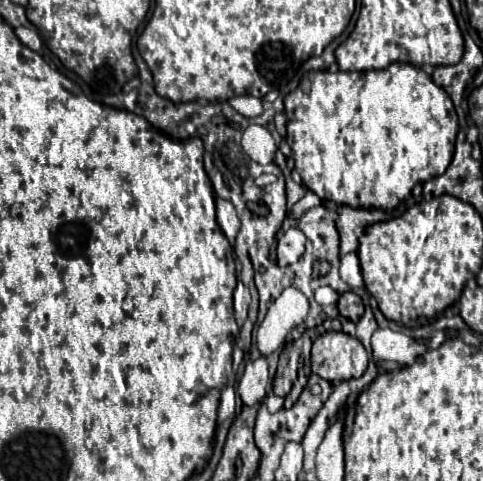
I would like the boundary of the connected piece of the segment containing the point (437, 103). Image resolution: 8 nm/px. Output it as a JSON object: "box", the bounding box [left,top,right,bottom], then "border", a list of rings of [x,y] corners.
{"box":[285,63,459,209],"border":[[[391,63],[387,69],[379,69],[379,71],[353,71],[353,73],[347,73],[347,71],[337,71],[337,73],[331,73],[331,71],[313,71],[311,75],[311,89],[305,91],[301,85],[289,93],[285,97],[285,115],[287,115],[287,143],[293,151],[293,159],[295,159],[295,169],[297,173],[301,175],[301,181],[303,185],[317,193],[321,197],[321,185],[323,189],[329,193],[329,197],[339,203],[339,205],[349,205],[349,207],[375,207],[375,209],[395,209],[409,193],[411,189],[417,185],[417,183],[425,183],[437,175],[441,175],[447,165],[451,163],[451,155],[453,155],[453,147],[455,147],[455,135],[459,131],[459,125],[457,125],[457,113],[453,109],[453,103],[449,99],[449,95],[445,93],[443,87],[435,85],[433,79],[419,67],[415,65],[409,65],[409,63]]]}

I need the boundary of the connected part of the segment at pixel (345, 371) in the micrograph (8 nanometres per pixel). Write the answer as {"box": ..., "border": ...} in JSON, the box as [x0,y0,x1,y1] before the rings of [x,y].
{"box":[311,331,369,381],"border":[[[343,331],[319,335],[311,349],[311,369],[327,381],[361,377],[369,363],[369,353],[359,339]]]}

